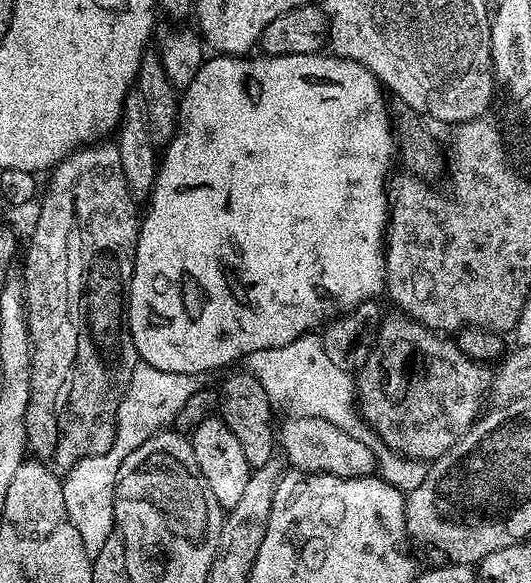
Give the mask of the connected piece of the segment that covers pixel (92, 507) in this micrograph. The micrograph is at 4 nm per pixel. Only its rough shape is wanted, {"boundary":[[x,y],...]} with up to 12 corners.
{"boundary":[[137,362],[116,444],[62,479],[88,555],[114,534],[122,461],[165,430],[197,376]]}

